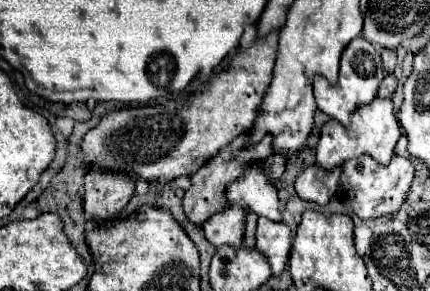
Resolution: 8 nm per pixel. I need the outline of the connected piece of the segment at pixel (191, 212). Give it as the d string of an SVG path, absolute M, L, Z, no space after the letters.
M248 132L242 134L240 138L236 138L230 146L222 148L216 156L212 156L196 174L192 174L192 186L186 190L184 196L184 212L186 216L194 222L194 224L204 224L212 214L220 212L226 206L226 198L224 198L224 190L226 186L236 180L244 166L250 162L250 158L268 158L274 154L274 146L272 146L272 134L266 134L260 142L256 144L248 144Z

